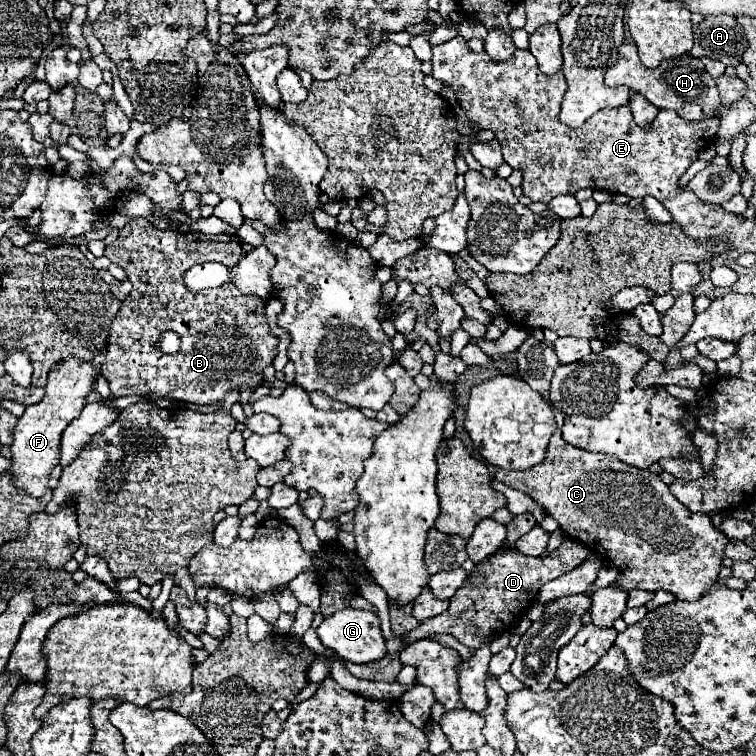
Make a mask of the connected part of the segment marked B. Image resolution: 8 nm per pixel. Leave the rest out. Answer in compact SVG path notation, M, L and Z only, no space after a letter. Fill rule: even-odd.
M133 218L123 226L117 240L105 248L105 256L111 262L119 264L133 284L131 294L121 302L121 310L113 318L107 354L101 366L101 376L109 382L113 396L143 394L195 404L219 404L231 390L255 390L263 384L263 370L273 362L279 346L279 338L269 332L269 324L265 318L267 302L255 296L243 296L243 292L239 292L231 282L193 294L181 280L183 272L189 266L209 260L221 262L227 268L235 268L235 264L243 258L243 248L237 240L237 236L227 234L207 236L201 232L157 230L153 224L149 224L149 220ZM163 330L173 330L181 336L181 348L177 354L163 354L157 346L157 338Z

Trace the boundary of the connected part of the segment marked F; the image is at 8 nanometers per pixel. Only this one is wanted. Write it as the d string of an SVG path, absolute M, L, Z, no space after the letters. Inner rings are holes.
M63 360L47 376L45 398L39 404L27 406L23 416L15 426L15 440L11 444L11 484L29 496L41 498L47 492L47 480L51 470L59 464L59 442L67 424L79 416L85 406L85 396L91 392L95 370L91 362L83 360Z

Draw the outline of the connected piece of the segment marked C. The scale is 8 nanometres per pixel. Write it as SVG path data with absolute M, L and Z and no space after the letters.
M557 430L549 440L543 464L537 464L535 468L523 472L497 470L495 478L519 492L529 494L537 504L543 506L549 516L559 522L559 528L569 538L585 542L587 548L601 556L607 564L617 566L621 570L621 578L615 582L615 586L621 586L627 592L633 588L651 592L661 588L673 592L677 600L697 600L717 580L727 538L713 528L707 514L693 514L683 504L679 504L659 474L653 474L647 468L633 468L615 456L573 448L561 438L561 430Z

